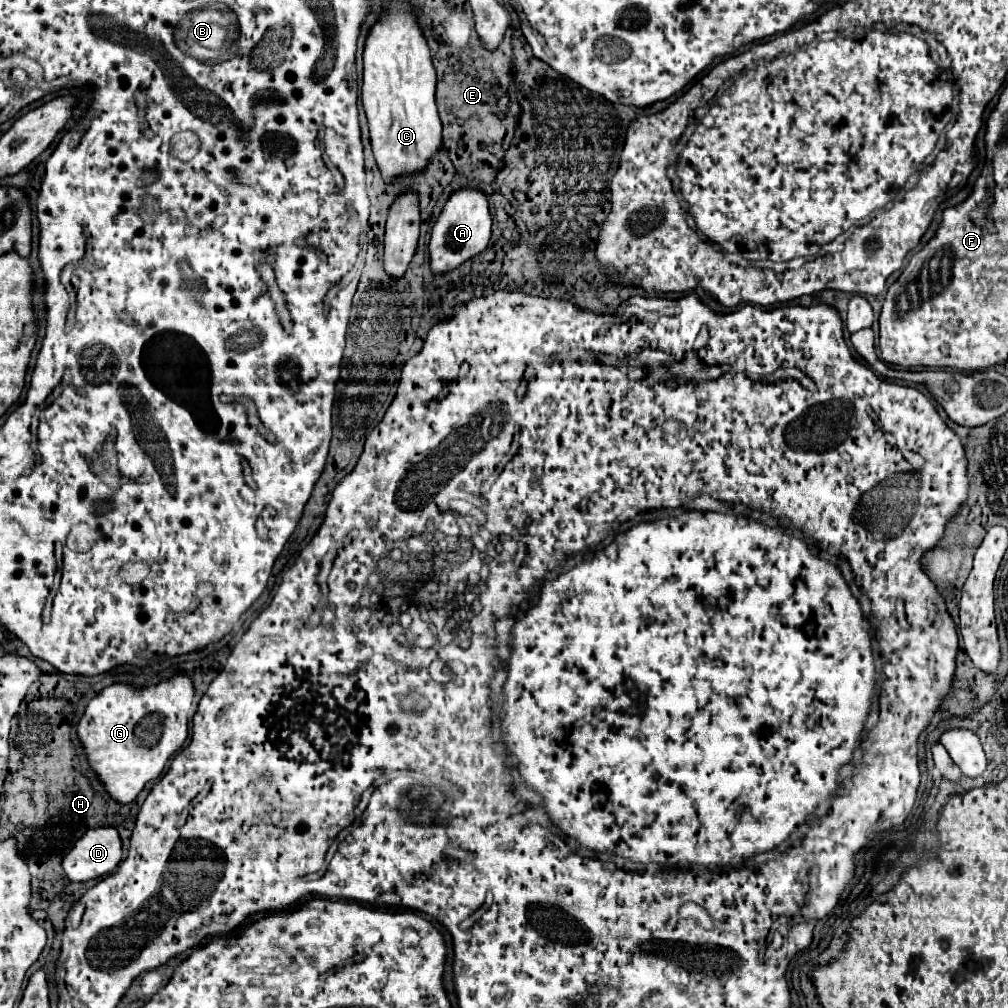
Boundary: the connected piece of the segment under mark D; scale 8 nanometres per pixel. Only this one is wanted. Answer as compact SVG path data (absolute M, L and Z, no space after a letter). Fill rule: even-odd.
M115 827L89 829L73 849L63 857L61 865L69 881L89 881L109 875L121 861L121 839Z

